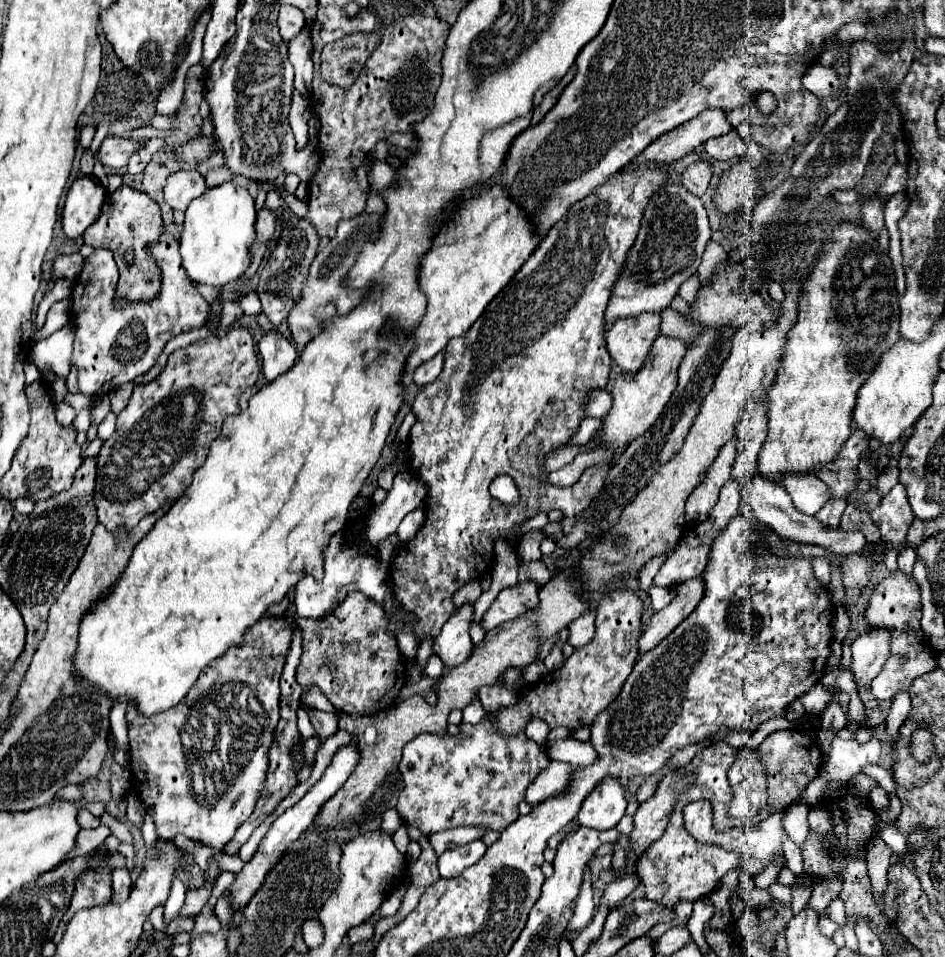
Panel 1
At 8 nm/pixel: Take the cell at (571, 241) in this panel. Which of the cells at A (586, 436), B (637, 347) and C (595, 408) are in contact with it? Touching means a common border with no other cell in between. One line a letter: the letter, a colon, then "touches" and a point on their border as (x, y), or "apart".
A: touches (575, 430)
B: touches (607, 347)
C: touches (585, 397)

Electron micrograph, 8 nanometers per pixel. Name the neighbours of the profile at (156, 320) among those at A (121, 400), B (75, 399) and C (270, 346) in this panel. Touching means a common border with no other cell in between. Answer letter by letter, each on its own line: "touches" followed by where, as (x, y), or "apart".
A: touches (120, 386)
B: touches (88, 395)
C: apart

